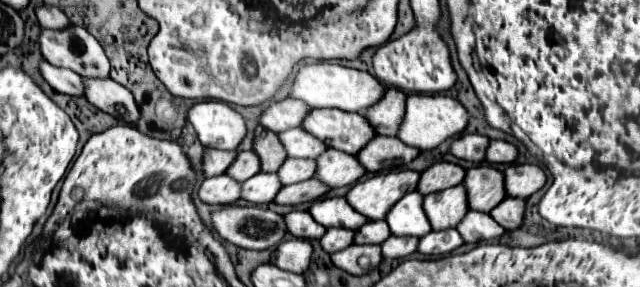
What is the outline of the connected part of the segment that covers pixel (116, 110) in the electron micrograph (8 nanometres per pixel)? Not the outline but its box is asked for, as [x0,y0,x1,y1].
[82,77,140,123]

